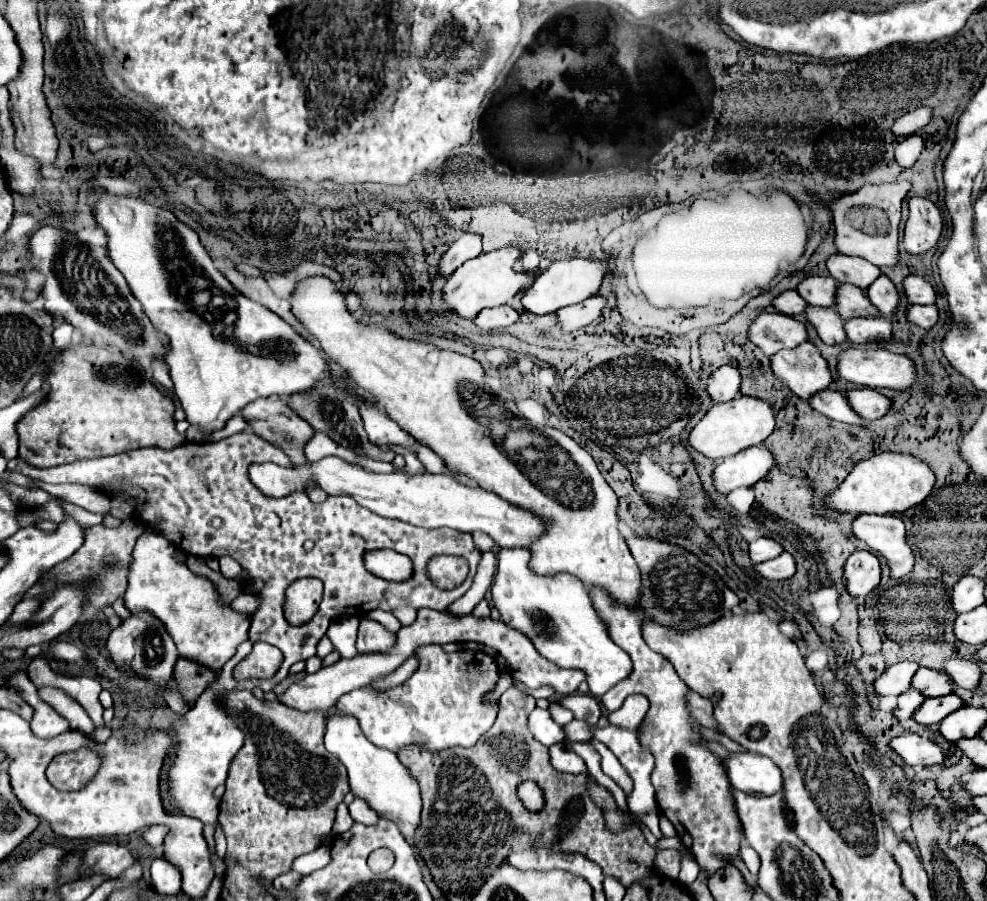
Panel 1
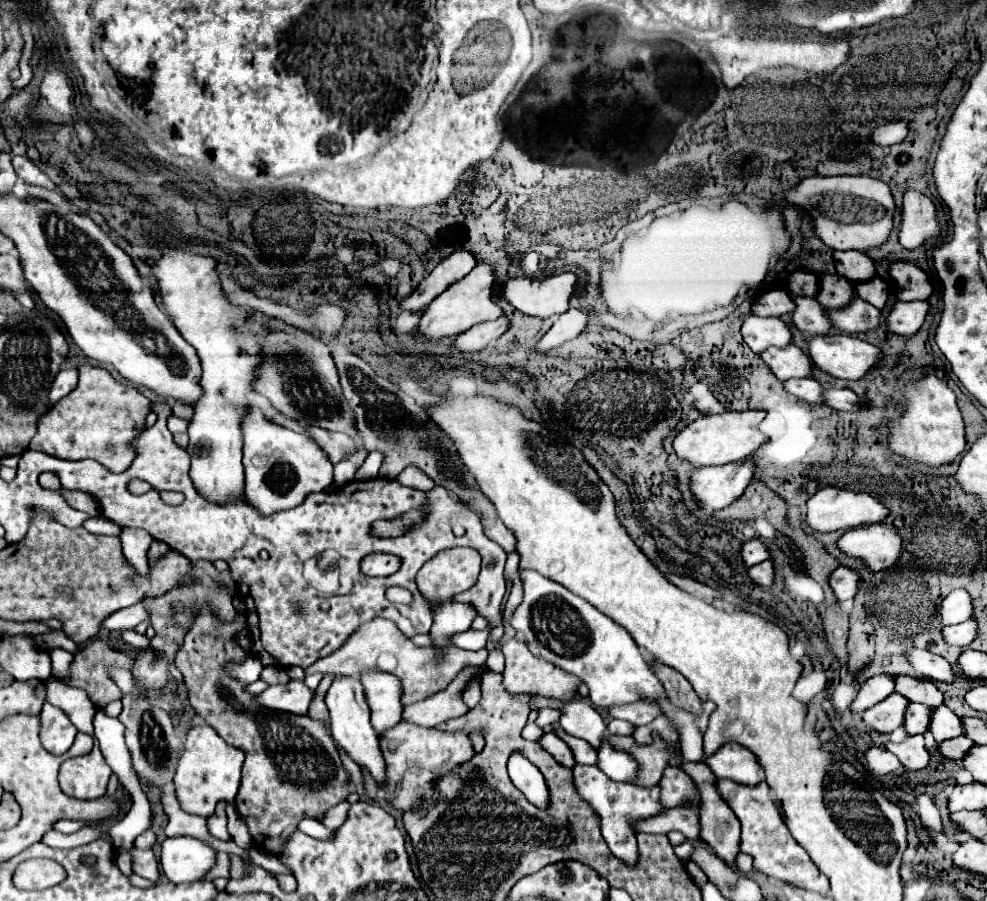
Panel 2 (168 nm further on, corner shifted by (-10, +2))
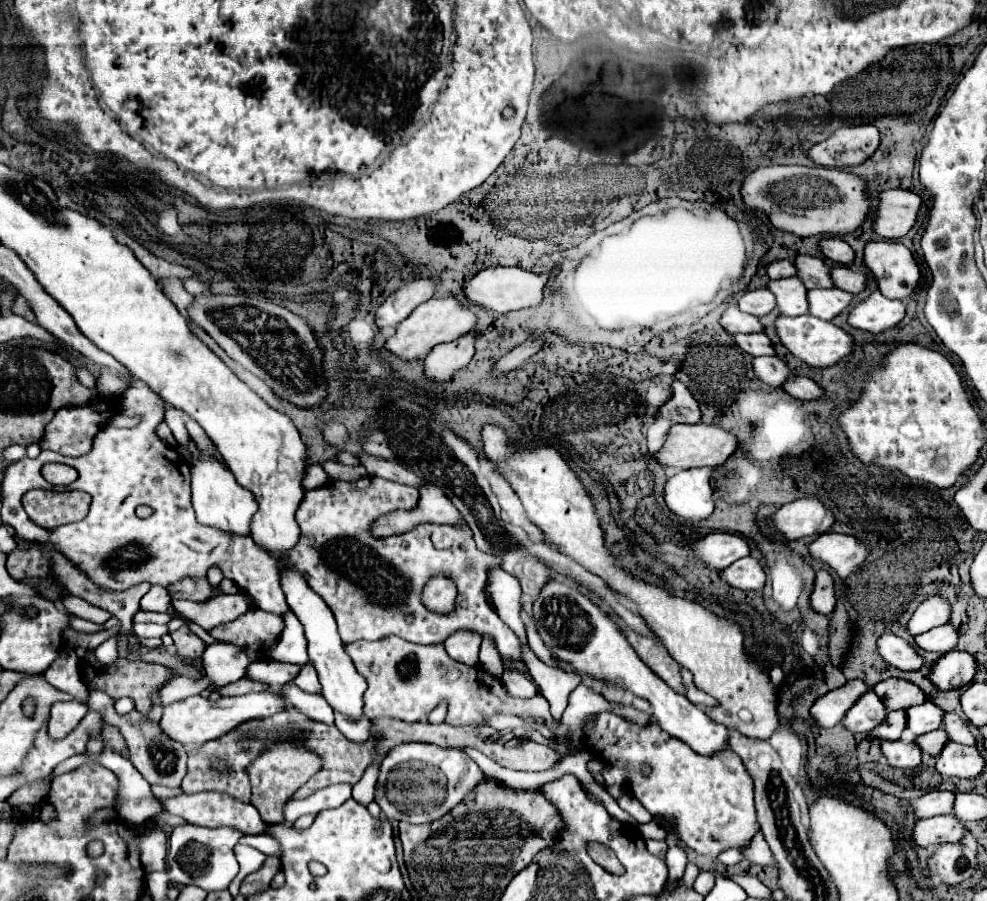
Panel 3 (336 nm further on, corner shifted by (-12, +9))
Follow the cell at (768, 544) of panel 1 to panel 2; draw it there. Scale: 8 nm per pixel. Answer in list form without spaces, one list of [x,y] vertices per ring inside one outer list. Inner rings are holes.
[[[761,540],[743,542],[739,556],[741,556],[741,560],[743,560],[743,566],[747,566],[747,568],[749,568],[749,566],[755,566],[755,564],[761,562],[761,560],[771,558],[769,552],[767,552],[767,546],[765,546]]]

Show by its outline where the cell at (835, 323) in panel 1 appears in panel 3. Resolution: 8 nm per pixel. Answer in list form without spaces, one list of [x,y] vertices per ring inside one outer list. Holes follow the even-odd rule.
[[[799,277],[769,281],[769,289],[777,297],[777,309],[781,311],[781,315],[797,317],[809,313],[807,289],[803,287],[803,281]]]

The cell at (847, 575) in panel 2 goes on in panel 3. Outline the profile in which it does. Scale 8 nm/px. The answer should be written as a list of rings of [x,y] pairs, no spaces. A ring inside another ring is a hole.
[[[821,569],[817,571],[817,581],[815,581],[815,589],[811,593],[811,607],[817,613],[829,615],[835,609],[835,587],[833,587],[833,577]]]

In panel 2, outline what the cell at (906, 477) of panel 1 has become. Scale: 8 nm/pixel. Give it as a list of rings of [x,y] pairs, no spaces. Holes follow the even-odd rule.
[[[821,488],[807,500],[807,512],[805,512],[805,524],[813,528],[813,532],[835,532],[835,530],[849,530],[853,526],[861,524],[875,524],[881,522],[889,510],[875,498],[869,498],[869,494],[855,494],[845,488]]]

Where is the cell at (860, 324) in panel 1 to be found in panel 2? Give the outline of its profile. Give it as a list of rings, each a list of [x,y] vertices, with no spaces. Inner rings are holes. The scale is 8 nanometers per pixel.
[[[857,296],[847,306],[839,308],[839,310],[825,308],[825,312],[829,314],[833,328],[837,328],[839,332],[845,332],[845,334],[875,330],[879,326],[879,316],[881,316],[881,312],[875,306],[869,306],[869,302],[865,302]]]

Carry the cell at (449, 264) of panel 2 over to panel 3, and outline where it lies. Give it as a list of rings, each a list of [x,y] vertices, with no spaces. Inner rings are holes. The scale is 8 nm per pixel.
[[[415,279],[411,283],[405,283],[401,289],[391,293],[383,305],[379,305],[375,319],[379,331],[387,333],[387,327],[399,325],[403,319],[411,315],[411,311],[431,299],[437,291],[437,279]]]

